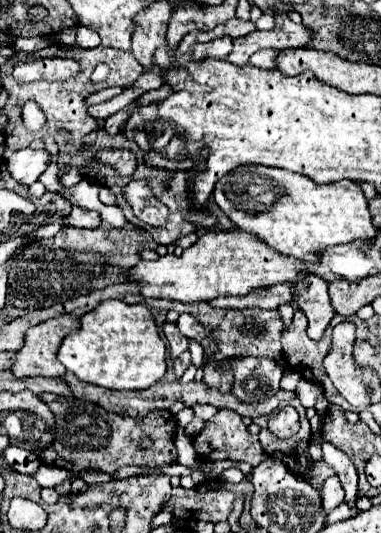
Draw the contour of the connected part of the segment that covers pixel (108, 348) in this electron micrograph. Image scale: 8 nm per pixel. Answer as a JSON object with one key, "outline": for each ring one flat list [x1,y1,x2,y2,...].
{"outline":[[105,300,95,310,81,316,80,322,81,328,63,340,59,362,81,382,109,390,143,390,163,378,167,370,167,348,147,306,129,306,121,300]]}

